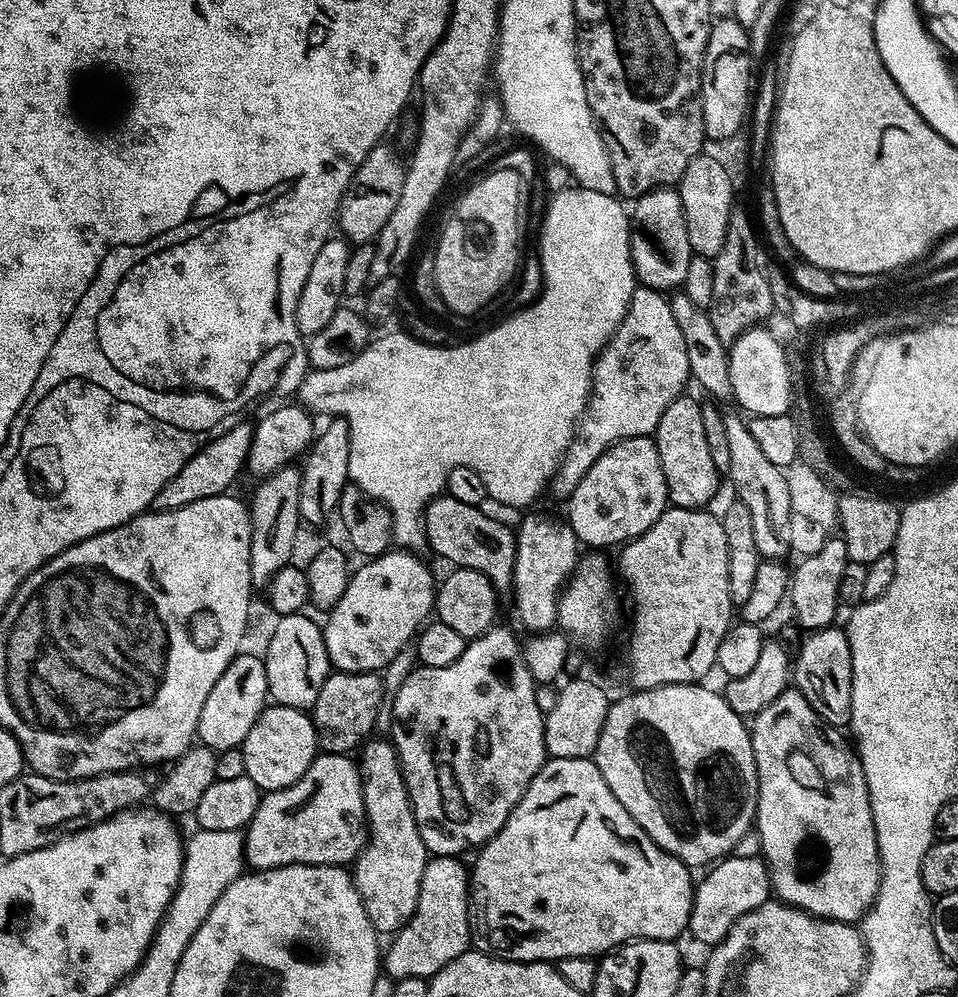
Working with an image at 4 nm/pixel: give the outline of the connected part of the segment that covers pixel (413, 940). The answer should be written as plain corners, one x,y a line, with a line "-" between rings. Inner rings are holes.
433,855
422,874
422,886
418,894
418,906
410,919
402,925
400,931
391,937
392,945
387,945
382,956
382,968
393,981
402,978
431,978
438,974
454,958
469,951
472,938
472,925
468,923
468,898
470,895
470,872
456,856

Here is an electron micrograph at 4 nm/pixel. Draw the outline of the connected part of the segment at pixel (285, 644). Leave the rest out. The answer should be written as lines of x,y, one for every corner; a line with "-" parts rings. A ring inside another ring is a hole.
304,612
279,617
275,622
268,649
262,652
271,703
311,710
318,698
318,690
322,690
322,682
326,682
328,673
333,671
326,654
324,629

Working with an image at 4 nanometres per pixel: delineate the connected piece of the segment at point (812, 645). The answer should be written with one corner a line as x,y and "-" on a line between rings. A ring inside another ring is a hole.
829,626
812,630
800,644
800,653
794,656
794,686
814,706
824,723
843,729
852,723
852,663
850,642
843,627

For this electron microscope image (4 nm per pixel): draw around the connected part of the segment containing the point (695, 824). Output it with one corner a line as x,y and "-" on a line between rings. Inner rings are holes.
700,682
671,684
632,690
621,700
613,699
594,753
606,786
626,806
630,818
650,834
659,848
693,870
699,870
703,864
712,866
735,849
736,843
753,827
760,797
752,734
745,717
730,710
717,689
715,692
704,686

